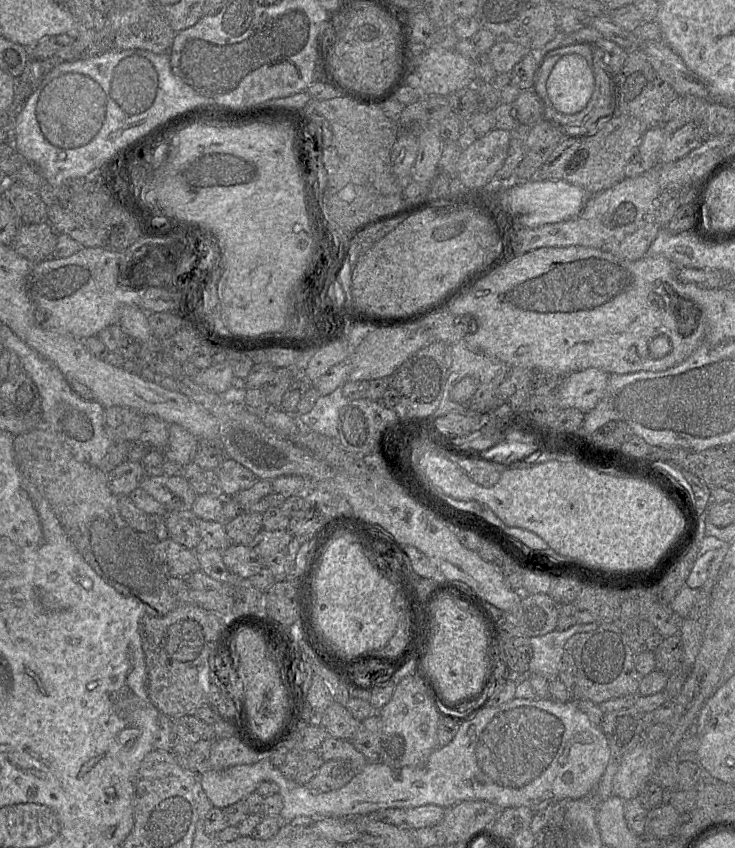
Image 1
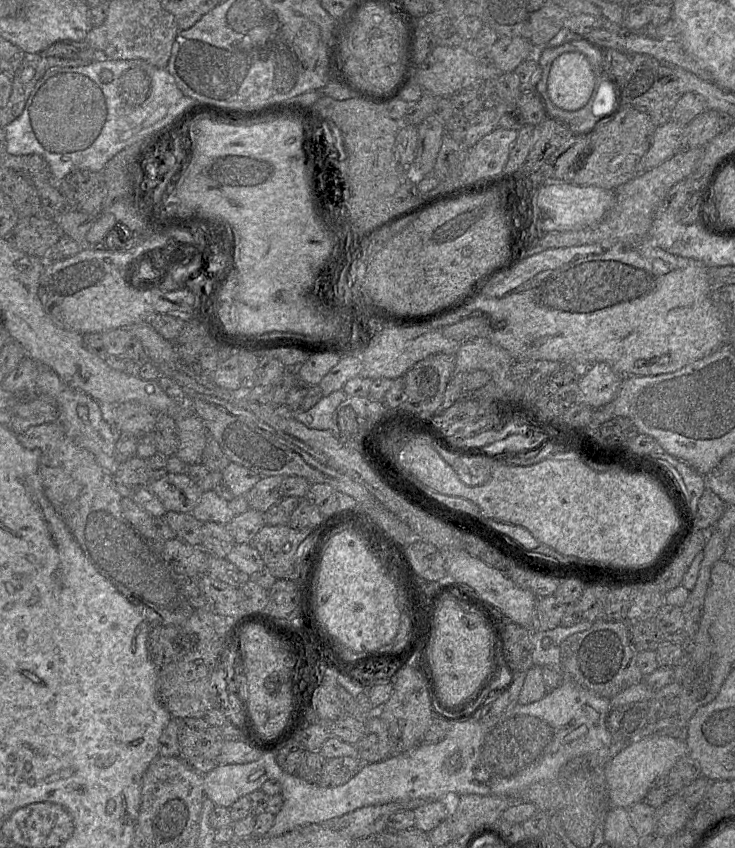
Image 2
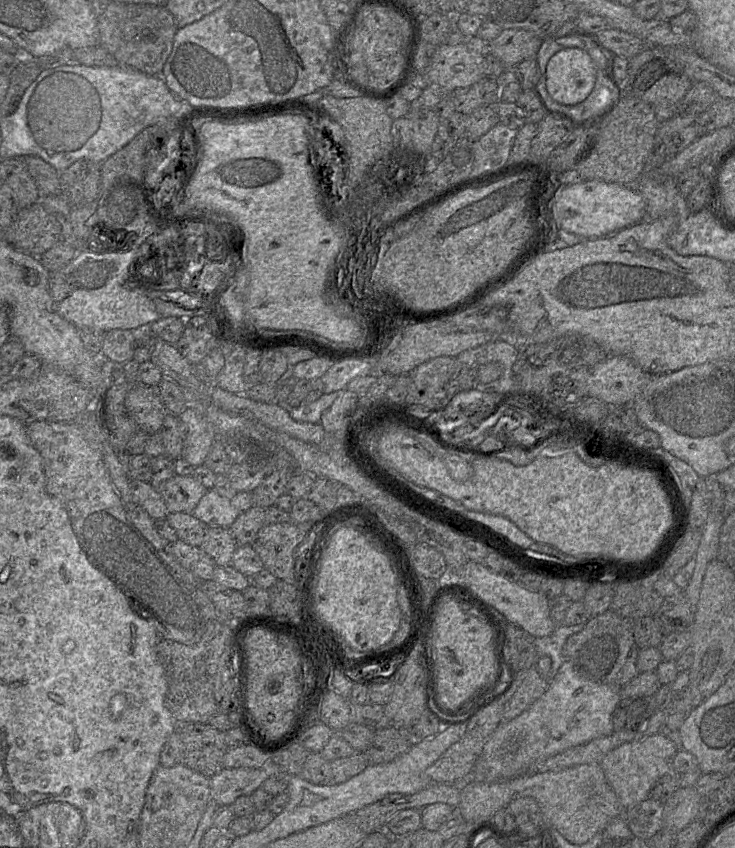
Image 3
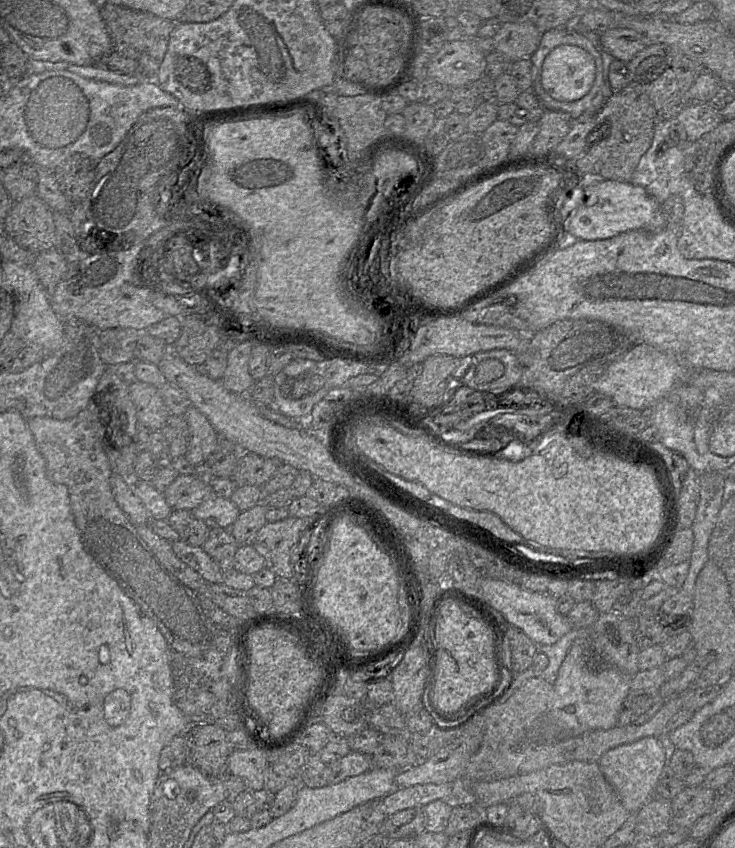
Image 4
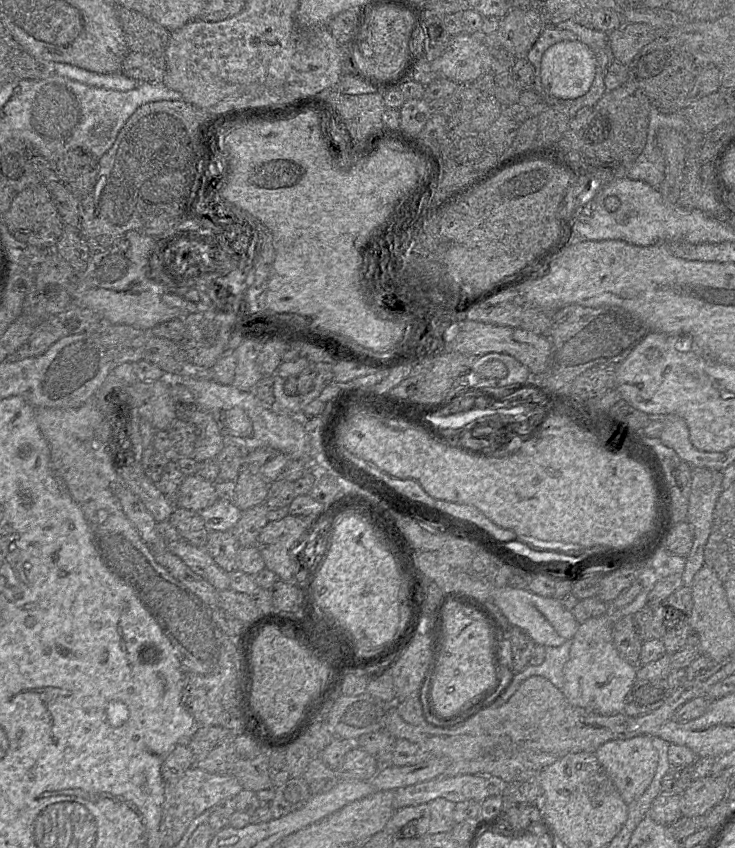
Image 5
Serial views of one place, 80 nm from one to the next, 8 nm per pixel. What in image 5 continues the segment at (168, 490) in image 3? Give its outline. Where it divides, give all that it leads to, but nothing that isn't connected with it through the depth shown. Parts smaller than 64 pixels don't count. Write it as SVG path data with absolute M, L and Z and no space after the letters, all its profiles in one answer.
M188 475L180 486L174 507L200 512L212 506L217 500L214 483L198 475Z

